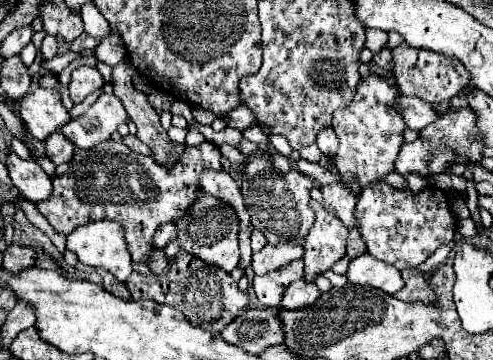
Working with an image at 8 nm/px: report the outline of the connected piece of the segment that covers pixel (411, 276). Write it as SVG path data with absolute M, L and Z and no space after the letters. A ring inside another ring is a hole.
M404 269L402 271L402 279L404 279L404 289L398 291L394 297L400 299L400 301L406 301L406 303L414 303L414 301L422 301L422 303L434 303L436 301L436 295L426 279L424 273L420 273L418 269Z

